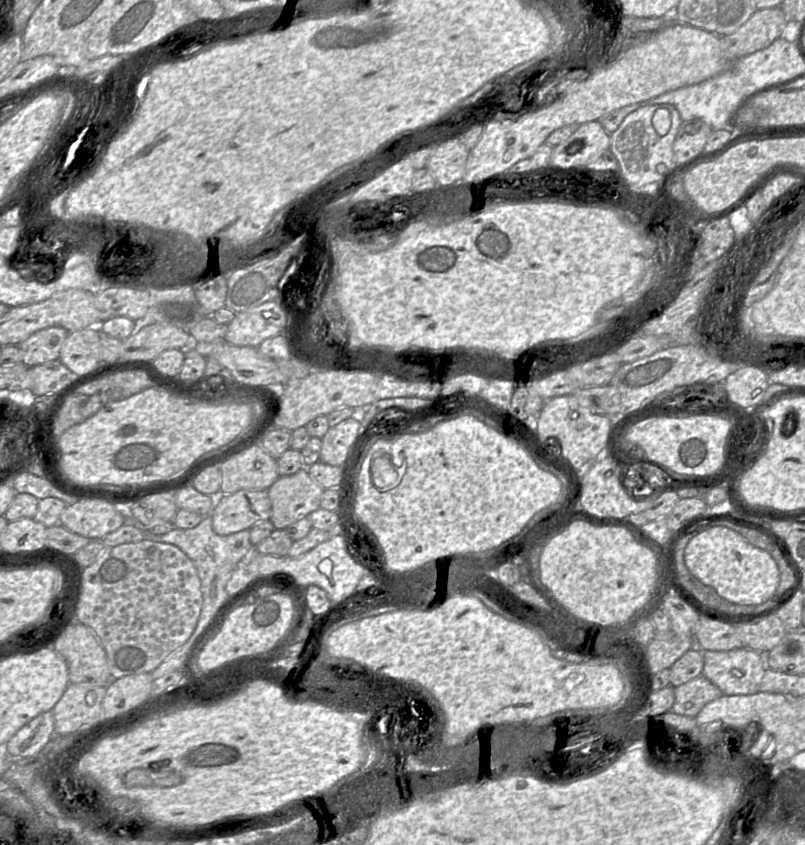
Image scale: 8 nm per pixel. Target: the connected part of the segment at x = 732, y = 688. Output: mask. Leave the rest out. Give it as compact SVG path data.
M750 648L728 651L703 650L702 674L723 695L750 695L759 692L767 669L766 654Z

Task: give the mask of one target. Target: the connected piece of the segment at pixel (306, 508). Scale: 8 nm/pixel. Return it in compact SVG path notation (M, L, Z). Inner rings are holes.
M302 467L296 473L289 476L279 476L268 488L268 496L271 501L270 521L273 523L275 529L285 529L320 508L324 490L325 489L310 476L307 467Z

